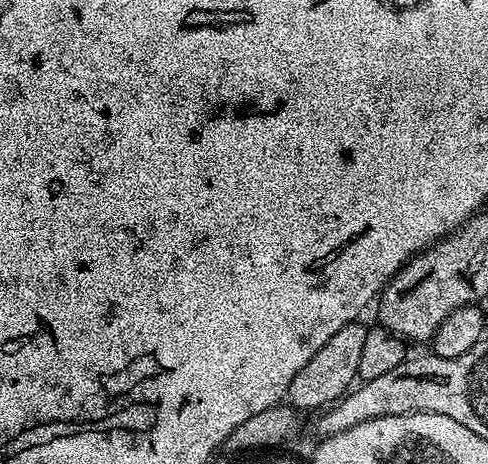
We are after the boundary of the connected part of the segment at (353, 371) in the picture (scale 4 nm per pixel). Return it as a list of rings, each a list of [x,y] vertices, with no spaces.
[[[361,320],[348,323],[296,371],[296,379],[288,387],[285,400],[289,408],[295,411],[302,409],[325,410],[327,407],[334,405],[335,402],[341,401],[352,386],[358,381],[358,368],[360,367],[360,355],[364,352],[364,339],[366,338],[367,326]]]

